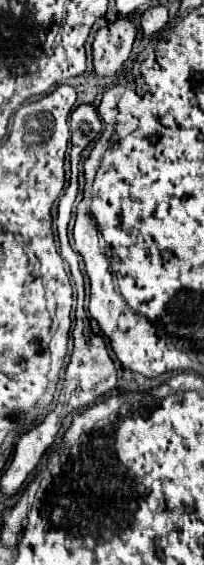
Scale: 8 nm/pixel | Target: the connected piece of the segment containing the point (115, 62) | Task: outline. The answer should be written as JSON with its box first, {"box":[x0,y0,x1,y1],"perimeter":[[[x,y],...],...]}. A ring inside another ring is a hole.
{"box":[92,19,136,77],"perimeter":[[[118,19],[102,27],[92,43],[96,75],[100,77],[114,75],[130,57],[134,37],[136,37],[136,27],[126,19]]]}

